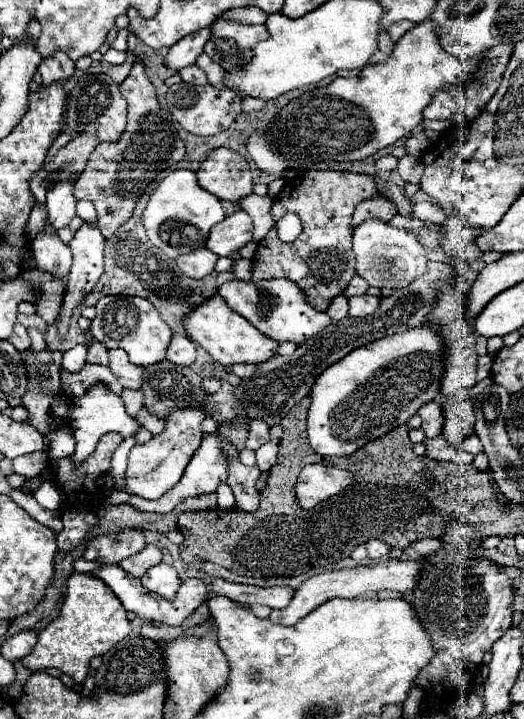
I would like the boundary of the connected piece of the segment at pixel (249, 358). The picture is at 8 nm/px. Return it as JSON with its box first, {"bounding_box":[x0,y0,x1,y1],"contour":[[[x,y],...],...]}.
{"bounding_box":[184,295,278,367],"contour":[[[214,295],[212,299],[200,303],[196,309],[192,309],[188,313],[188,317],[184,317],[184,331],[206,353],[210,353],[214,361],[222,363],[224,367],[230,367],[236,363],[258,365],[258,363],[274,357],[274,351],[278,349],[276,341],[268,341],[268,337],[264,337],[258,329],[252,329],[252,325],[248,325],[248,321],[244,321],[244,317],[240,317],[238,313],[232,313],[232,309],[228,309],[228,305],[224,303],[224,299],[220,295]]]}

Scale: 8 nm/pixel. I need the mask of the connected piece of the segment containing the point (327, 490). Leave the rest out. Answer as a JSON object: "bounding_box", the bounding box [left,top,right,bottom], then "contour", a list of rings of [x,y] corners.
{"bounding_box":[296,465,354,511],"contour":[[[306,465],[296,481],[298,505],[300,509],[310,511],[324,499],[342,493],[348,485],[352,485],[352,481],[354,475],[346,469],[326,465]]]}

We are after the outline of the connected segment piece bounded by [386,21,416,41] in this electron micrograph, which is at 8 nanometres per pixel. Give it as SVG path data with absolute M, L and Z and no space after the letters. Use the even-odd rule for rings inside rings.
M400 21L400 23L394 23L394 25L390 25L386 31L388 31L388 35L394 39L394 41L398 41L406 31L410 31L412 27L416 27L416 23L412 23L412 21Z

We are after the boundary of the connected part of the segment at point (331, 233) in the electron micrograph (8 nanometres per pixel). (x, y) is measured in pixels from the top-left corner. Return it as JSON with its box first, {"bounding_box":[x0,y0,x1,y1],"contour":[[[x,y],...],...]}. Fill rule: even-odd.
{"bounding_box":[252,171,374,311],"contour":[[[306,171],[286,181],[284,189],[274,199],[272,217],[274,221],[280,221],[286,213],[296,213],[302,221],[302,233],[296,241],[284,243],[278,239],[276,227],[272,227],[258,243],[256,255],[252,257],[252,281],[290,279],[304,291],[308,297],[306,301],[314,309],[326,311],[330,301],[342,295],[350,279],[356,275],[356,261],[350,257],[352,213],[360,201],[374,193],[374,177],[346,171]]]}

